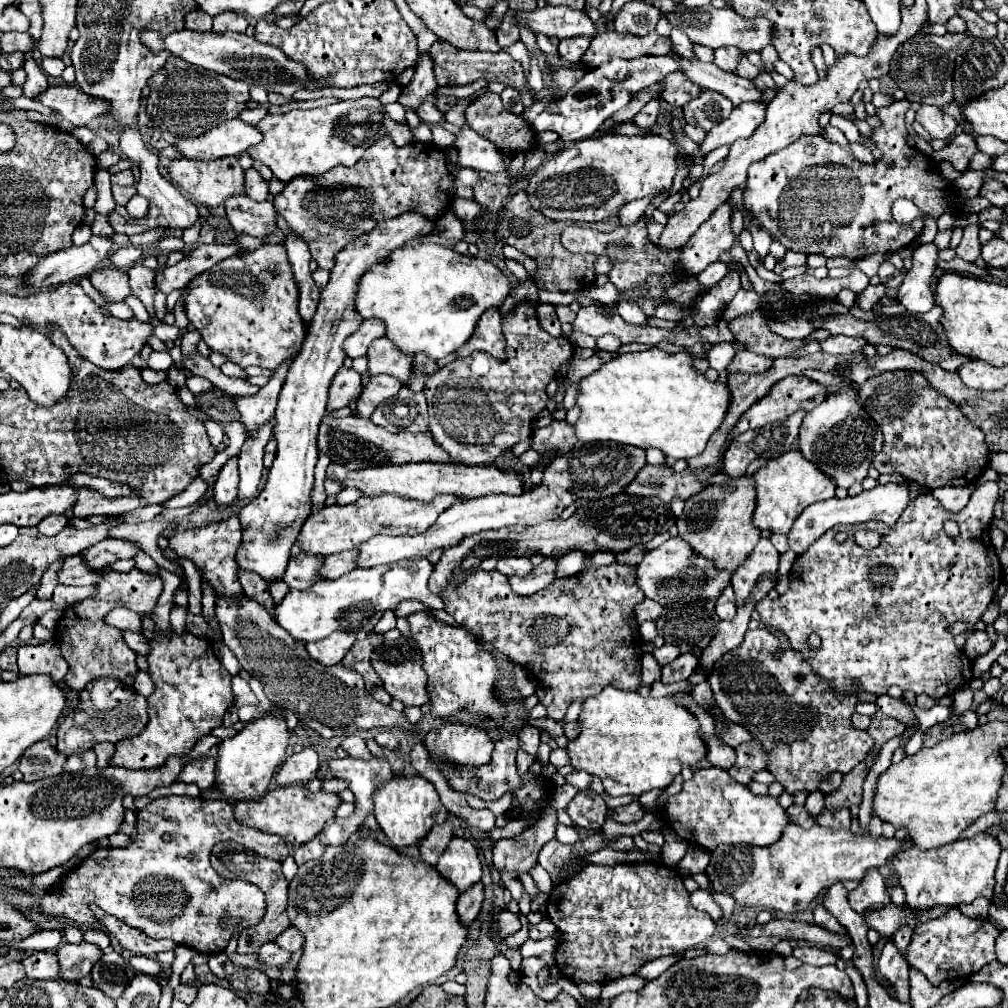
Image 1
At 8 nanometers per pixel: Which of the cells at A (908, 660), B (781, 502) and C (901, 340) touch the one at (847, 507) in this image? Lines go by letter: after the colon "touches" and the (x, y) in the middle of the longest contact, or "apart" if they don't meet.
A: touches (823, 534)
B: touches (806, 508)
C: apart

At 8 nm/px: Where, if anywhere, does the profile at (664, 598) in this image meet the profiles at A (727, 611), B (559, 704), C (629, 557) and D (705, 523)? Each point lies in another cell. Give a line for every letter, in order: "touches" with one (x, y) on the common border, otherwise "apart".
A: touches (721, 591)
B: touches (637, 583)
C: touches (641, 559)
D: touches (702, 556)

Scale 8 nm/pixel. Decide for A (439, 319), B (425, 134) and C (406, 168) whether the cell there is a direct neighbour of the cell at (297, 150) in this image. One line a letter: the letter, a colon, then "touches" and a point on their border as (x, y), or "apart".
A: apart
B: touches (412, 133)
C: touches (356, 162)

